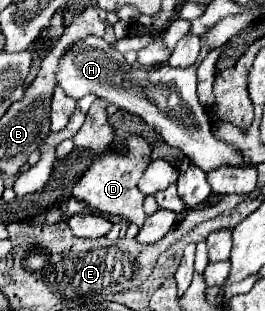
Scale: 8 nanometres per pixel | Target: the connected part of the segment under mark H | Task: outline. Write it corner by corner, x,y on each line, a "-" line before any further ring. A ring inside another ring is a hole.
86,36
64,52
56,70
56,80
58,86
76,100
86,94
96,94
120,110
140,116
162,136
166,144
180,148
204,172
210,172
222,164
244,164
236,148
216,140
210,132
210,120
196,96
196,66
184,70
172,66
154,66
150,70
136,68
130,66
124,56
102,38

